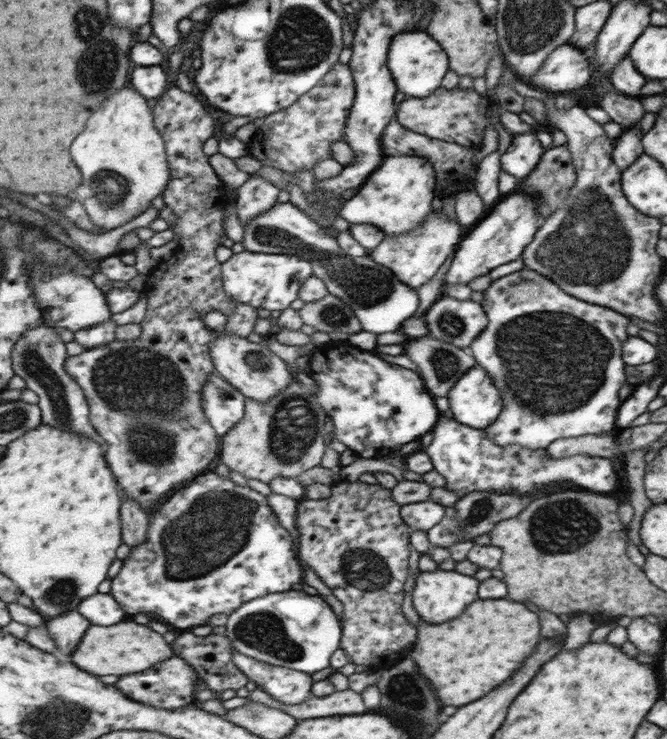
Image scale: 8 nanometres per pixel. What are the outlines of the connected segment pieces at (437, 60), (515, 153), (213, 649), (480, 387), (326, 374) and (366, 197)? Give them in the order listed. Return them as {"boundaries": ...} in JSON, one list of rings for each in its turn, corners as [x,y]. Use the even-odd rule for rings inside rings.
{"boundaries":[[[[407,31],[399,33],[399,38],[391,43],[391,74],[394,81],[398,83],[399,92],[406,97],[426,98],[437,91],[443,77],[449,70],[449,56],[439,42],[433,36],[427,35],[424,31]]],[[[517,134],[500,155],[500,170],[513,178],[527,177],[529,172],[533,172],[531,166],[541,160],[543,152],[545,149],[539,145],[534,134]]],[[[189,630],[183,636],[179,636],[175,642],[175,652],[185,658],[198,672],[199,679],[203,681],[206,688],[218,695],[223,690],[237,690],[247,684],[248,678],[231,662],[231,644],[224,636],[209,634],[208,636],[195,636]]],[[[475,366],[467,369],[451,386],[446,398],[449,418],[453,418],[465,426],[481,430],[485,430],[487,426],[493,424],[503,408],[501,390],[494,385],[494,379],[487,374],[483,367]]],[[[329,340],[308,357],[308,370],[301,378],[315,386],[319,406],[331,414],[335,440],[357,452],[357,457],[383,458],[437,424],[439,412],[415,372],[363,352],[348,341]]],[[[385,158],[366,179],[362,189],[343,203],[338,215],[351,224],[371,224],[379,228],[384,236],[399,237],[417,229],[430,216],[433,188],[435,172],[427,158]]]]}

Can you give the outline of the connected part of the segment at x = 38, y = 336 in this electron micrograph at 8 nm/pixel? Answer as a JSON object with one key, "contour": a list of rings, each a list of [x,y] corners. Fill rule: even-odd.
{"contour":[[[39,325],[27,331],[27,334],[23,333],[23,337],[15,343],[15,349],[13,349],[15,372],[26,383],[25,389],[41,396],[39,406],[43,410],[43,422],[65,430],[75,430],[83,434],[87,432],[91,438],[105,444],[105,440],[95,432],[93,424],[89,422],[89,408],[85,406],[87,395],[83,387],[66,371],[65,362],[69,357],[67,345],[61,340],[59,332],[55,327],[47,325]]]}

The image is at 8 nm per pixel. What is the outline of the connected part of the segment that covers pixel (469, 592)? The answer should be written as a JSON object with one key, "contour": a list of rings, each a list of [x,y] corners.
{"contour":[[[436,569],[434,572],[420,572],[415,578],[410,595],[412,606],[423,622],[441,624],[457,618],[467,608],[467,604],[477,598],[475,592],[477,592],[477,580],[473,580],[471,576],[463,576],[453,570],[446,572]]]}

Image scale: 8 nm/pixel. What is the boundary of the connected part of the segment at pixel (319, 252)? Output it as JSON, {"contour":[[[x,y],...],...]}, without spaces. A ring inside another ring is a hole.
{"contour":[[[289,201],[275,204],[274,208],[267,209],[267,212],[251,217],[242,228],[242,246],[247,252],[295,255],[309,261],[312,274],[324,282],[328,294],[340,298],[353,311],[357,320],[361,322],[361,331],[366,330],[377,335],[397,331],[399,324],[403,322],[403,318],[413,316],[415,310],[417,310],[415,289],[409,288],[403,282],[399,282],[388,268],[373,262],[367,253],[351,257],[337,246],[334,236],[329,236],[325,230],[321,230],[317,220],[305,215],[303,211],[297,209]]]}

